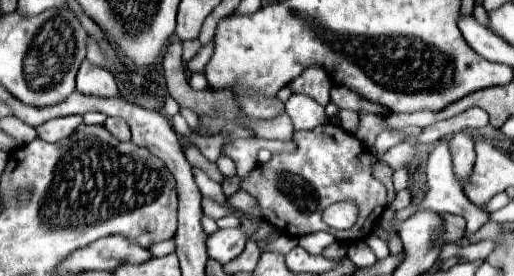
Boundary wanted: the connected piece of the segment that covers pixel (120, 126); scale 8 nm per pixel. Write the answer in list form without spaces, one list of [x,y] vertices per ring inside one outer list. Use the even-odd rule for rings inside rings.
[[[107,117],[107,121],[105,121],[105,127],[107,127],[107,131],[115,137],[115,139],[121,139],[121,141],[129,141],[131,139],[131,133],[127,135],[127,123],[123,121],[123,119],[119,119],[119,117]]]

